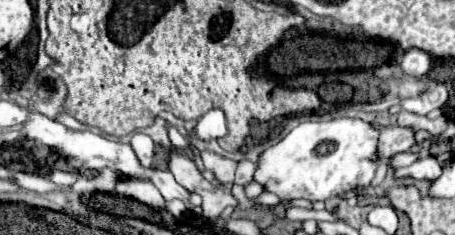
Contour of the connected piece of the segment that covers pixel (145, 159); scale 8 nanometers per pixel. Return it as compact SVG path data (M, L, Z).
M135 133L131 137L131 147L133 147L135 155L139 157L141 165L143 167L151 167L151 159L155 155L155 143L153 143L153 139L149 135L145 135L145 133Z

